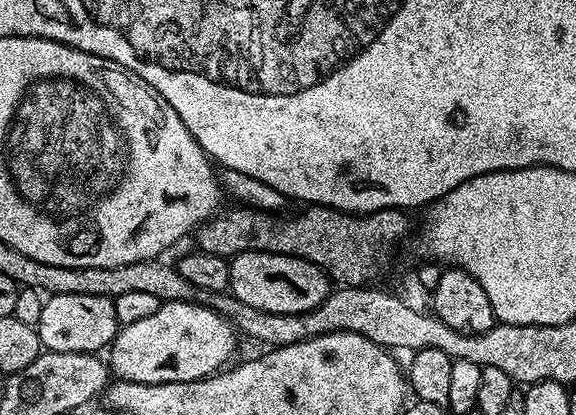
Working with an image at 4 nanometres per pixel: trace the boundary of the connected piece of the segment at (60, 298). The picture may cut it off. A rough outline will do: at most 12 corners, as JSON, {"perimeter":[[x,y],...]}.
{"perimeter":[[51,295],[35,318],[42,348],[101,353],[117,336],[112,299]]}

